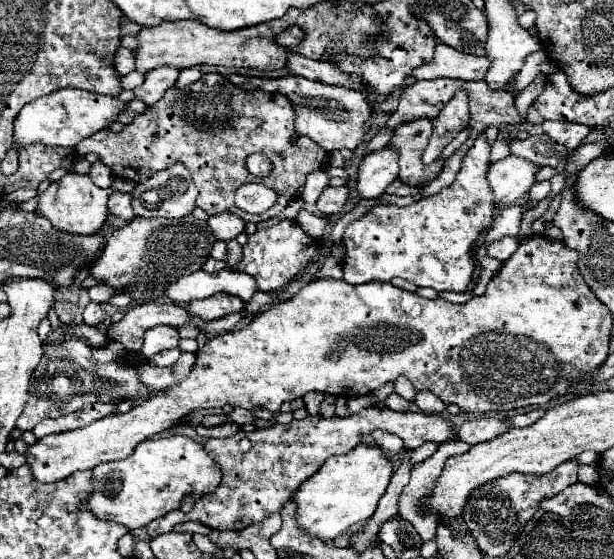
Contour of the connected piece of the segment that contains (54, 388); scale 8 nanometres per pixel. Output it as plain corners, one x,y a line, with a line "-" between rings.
71,338
67,342
47,342
43,344
43,356
39,366
35,368
31,376
29,386
29,400
27,406
17,420
17,428
21,430
33,430
37,422
43,418
59,418
71,412
77,412
89,402
131,402
133,406
139,406
145,402
145,398
151,398
153,394
147,394
143,386
139,386
139,374
131,370
131,366
125,364
95,364
91,358
91,348
79,340

